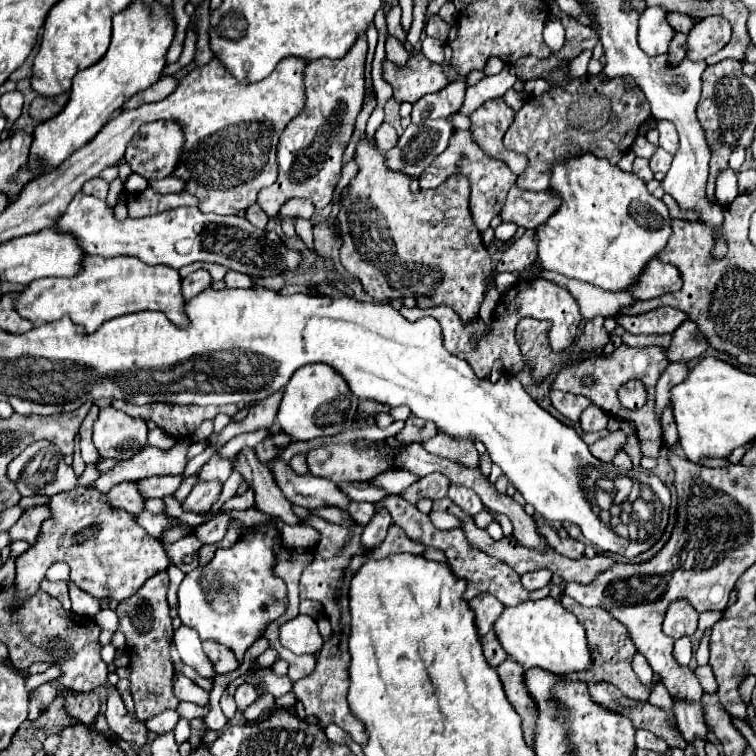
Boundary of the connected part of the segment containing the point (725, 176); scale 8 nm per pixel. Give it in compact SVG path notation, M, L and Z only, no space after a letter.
M729 168L729 170L725 170L725 172L717 178L717 200L719 200L723 206L727 206L727 204L731 204L731 202L735 200L737 194L739 194L739 192L737 192L737 174Z

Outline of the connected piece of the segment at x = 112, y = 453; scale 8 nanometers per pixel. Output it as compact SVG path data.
M113 406L101 408L93 424L93 444L101 458L129 460L129 456L135 456L147 446L147 424Z

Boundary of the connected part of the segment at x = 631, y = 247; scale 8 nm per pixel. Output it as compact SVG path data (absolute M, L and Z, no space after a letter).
M595 154L555 164L549 188L563 198L563 204L545 226L537 228L539 262L545 270L625 292L639 282L645 266L665 250L673 234L667 206L647 190L645 182Z

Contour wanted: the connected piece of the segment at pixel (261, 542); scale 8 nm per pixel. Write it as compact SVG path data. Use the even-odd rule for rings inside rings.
M247 528L231 548L219 548L211 562L187 572L179 590L179 618L185 626L199 632L201 640L215 640L243 662L245 652L255 640L259 640L267 624L285 614L287 588L285 582L275 576L275 552L273 548L283 544L281 534L273 528L265 532Z

